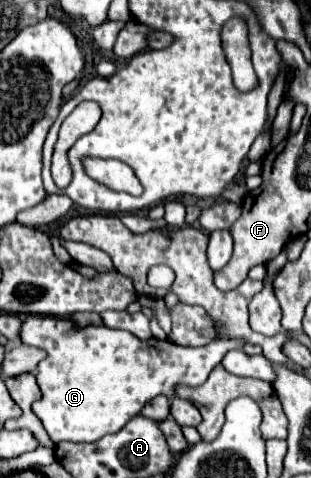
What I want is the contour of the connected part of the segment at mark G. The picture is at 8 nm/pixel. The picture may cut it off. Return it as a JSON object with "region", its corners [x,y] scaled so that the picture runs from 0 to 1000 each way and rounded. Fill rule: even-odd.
{"region":[[[84,661],[64,686],[64,715],[90,724],[116,724],[148,732],[148,749],[129,757],[119,770],[119,803],[135,816],[135,837],[109,841],[103,862],[129,874],[135,891],[148,895],[161,921],[174,929],[186,925],[309,925],[341,908],[367,908],[424,879],[476,837],[527,824],[547,837],[559,833],[559,808],[598,803],[598,808],[643,808],[675,774],[714,757],[720,741],[752,728],[778,728],[778,707],[701,707],[688,715],[669,715],[650,728],[592,728],[566,724],[534,711],[444,711],[437,703],[399,695],[399,690],[354,690],[334,682],[283,682],[264,690],[238,690],[232,674],[167,661]]]}

